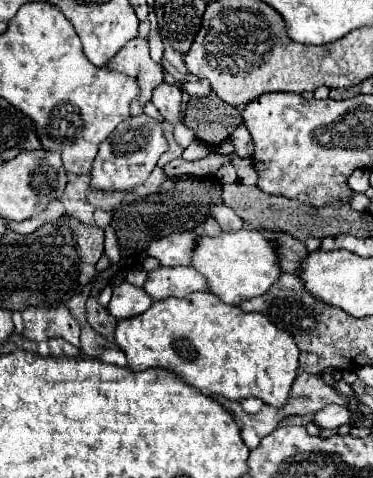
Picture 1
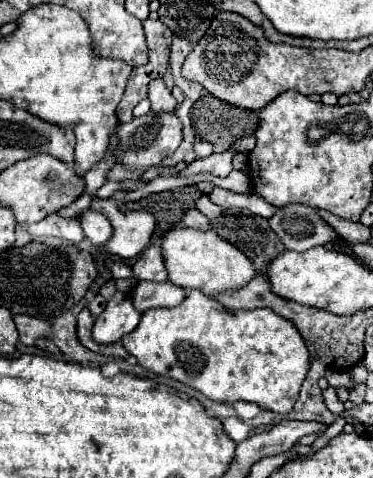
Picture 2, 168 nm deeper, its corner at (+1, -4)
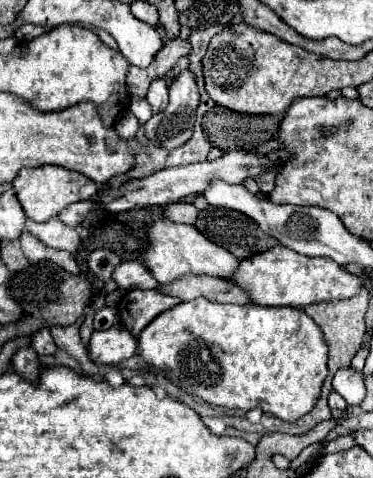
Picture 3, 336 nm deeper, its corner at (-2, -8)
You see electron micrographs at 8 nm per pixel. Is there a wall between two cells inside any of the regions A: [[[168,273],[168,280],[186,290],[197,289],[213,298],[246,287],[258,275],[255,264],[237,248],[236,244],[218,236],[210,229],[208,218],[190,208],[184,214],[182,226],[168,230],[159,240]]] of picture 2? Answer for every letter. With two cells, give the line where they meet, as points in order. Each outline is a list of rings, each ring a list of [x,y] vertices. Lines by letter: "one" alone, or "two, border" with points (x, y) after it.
A: two, border (182, 226), (193, 227), (196, 230), (209, 229)

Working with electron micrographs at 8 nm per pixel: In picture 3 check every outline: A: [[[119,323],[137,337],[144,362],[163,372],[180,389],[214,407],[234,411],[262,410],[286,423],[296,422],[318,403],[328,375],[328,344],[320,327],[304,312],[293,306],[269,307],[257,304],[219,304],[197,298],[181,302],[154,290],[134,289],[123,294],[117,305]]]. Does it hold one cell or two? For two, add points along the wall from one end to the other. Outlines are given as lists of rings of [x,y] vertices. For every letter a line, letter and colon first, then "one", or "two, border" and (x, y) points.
A: two, border (181, 302), (162, 311), (138, 337)

